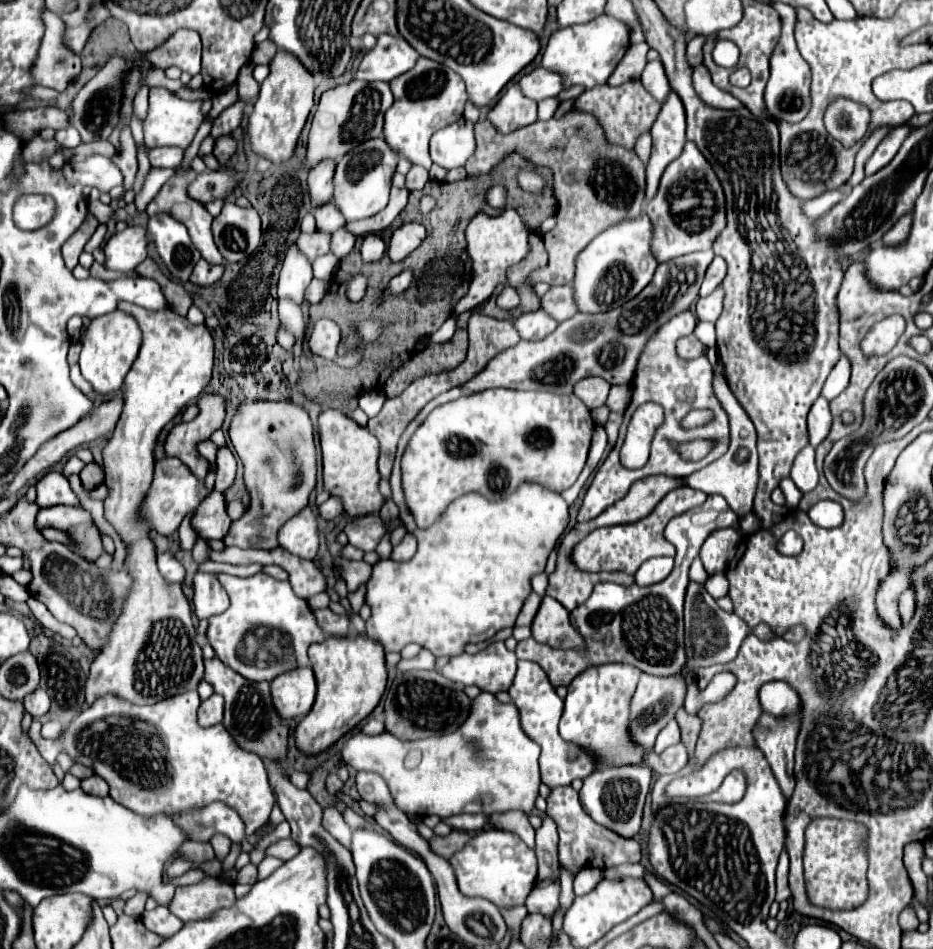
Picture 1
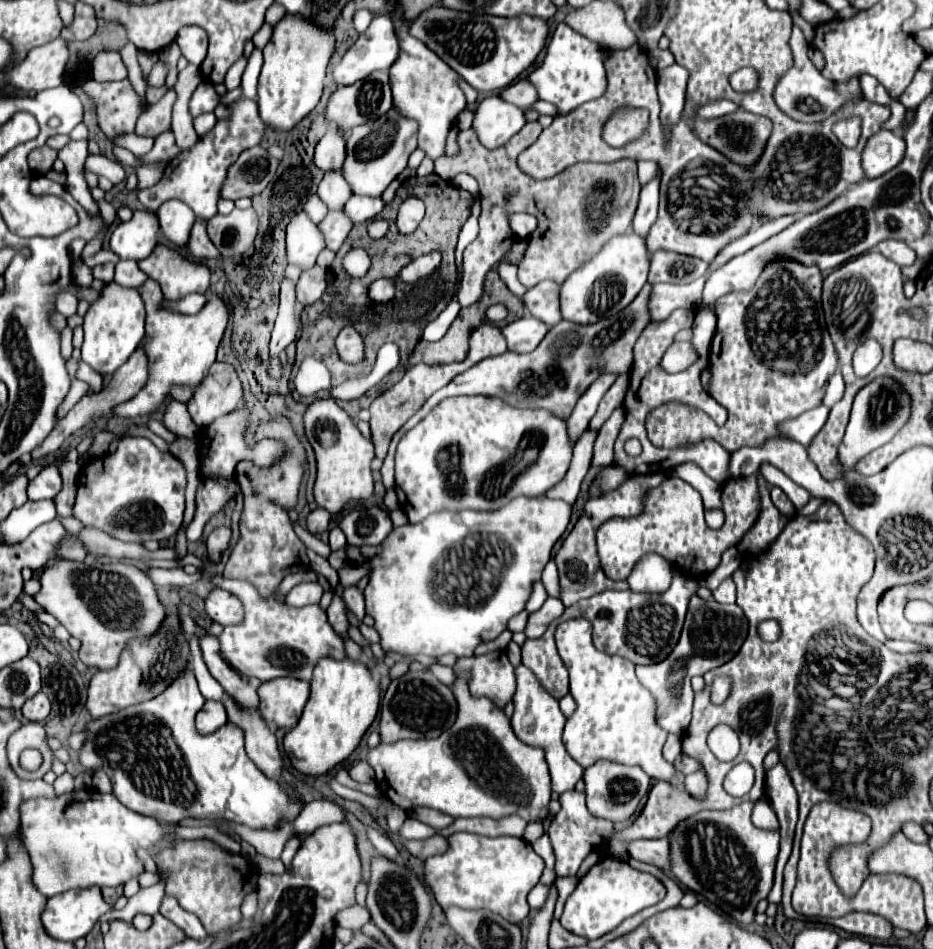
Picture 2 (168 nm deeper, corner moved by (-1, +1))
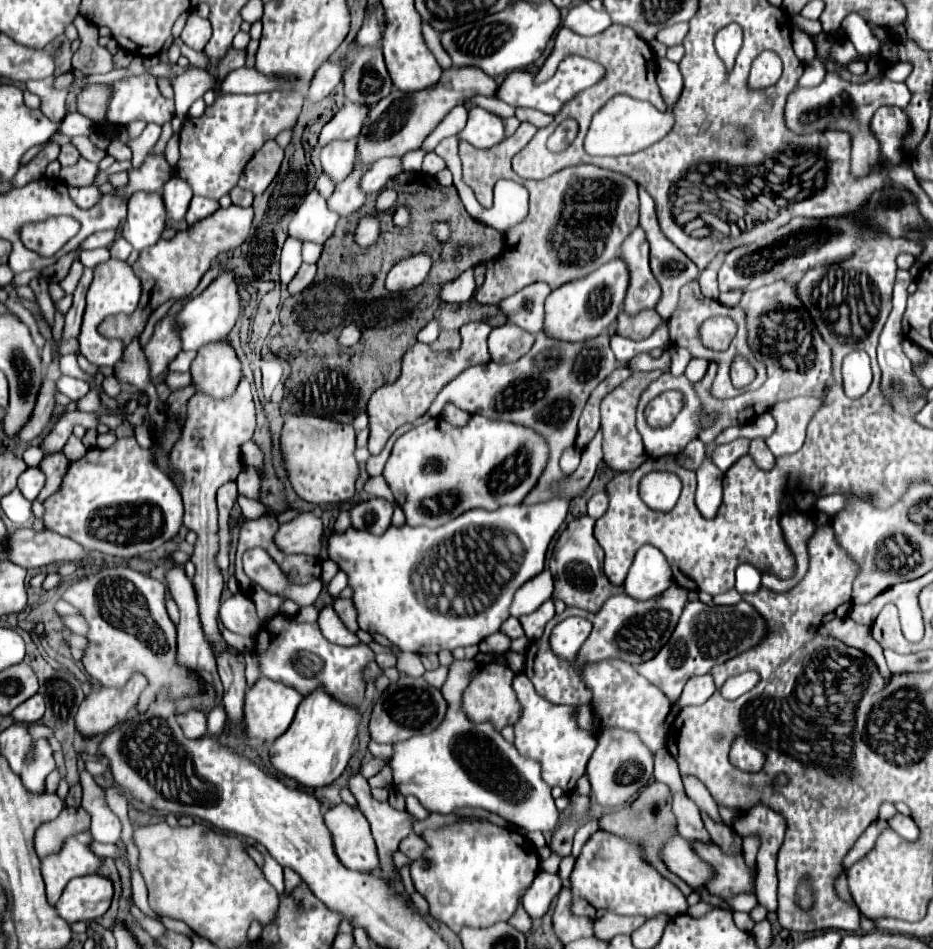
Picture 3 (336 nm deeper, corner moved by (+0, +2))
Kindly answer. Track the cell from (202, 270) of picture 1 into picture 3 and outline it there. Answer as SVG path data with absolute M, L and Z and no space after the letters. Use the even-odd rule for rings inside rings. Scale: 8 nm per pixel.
M192 197L192 203L188 207L188 213L186 213L186 223L188 227L192 227L196 221L212 215L214 211L218 211L218 201L210 201L210 199L202 199L202 197Z

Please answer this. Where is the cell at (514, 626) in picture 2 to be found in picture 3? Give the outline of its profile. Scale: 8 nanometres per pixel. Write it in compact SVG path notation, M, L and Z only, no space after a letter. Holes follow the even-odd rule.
M510 617L506 623L502 623L502 633L506 633L510 639L516 639L516 637L522 637L524 635L524 629L520 625L520 621L516 617Z

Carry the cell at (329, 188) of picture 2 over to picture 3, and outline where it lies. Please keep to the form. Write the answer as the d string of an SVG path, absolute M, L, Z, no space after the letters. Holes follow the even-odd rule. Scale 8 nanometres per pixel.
M332 141L332 145L326 145L320 153L322 159L322 169L324 173L338 185L342 183L352 171L354 171L354 163L356 163L356 149L354 149L354 141L346 141L346 143L338 143Z

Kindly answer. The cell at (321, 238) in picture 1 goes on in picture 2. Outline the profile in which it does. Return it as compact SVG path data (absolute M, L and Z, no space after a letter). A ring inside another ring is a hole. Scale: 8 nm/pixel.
M329 210L329 214L323 218L323 222L319 224L323 234L325 234L325 244L329 250L337 252L343 244L343 240L347 238L347 234L351 232L351 220L347 218L345 210Z

